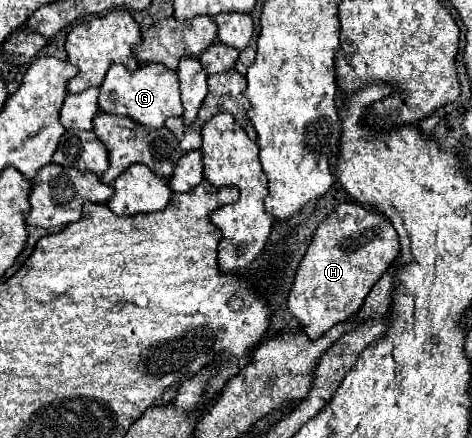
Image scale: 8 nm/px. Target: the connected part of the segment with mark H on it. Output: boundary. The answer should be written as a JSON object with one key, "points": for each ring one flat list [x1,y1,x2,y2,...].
{"points":[[357,202,339,204,319,224,289,292,289,312,299,320,309,340,317,340,335,324,353,318,397,254,397,232,385,216,369,212]]}

